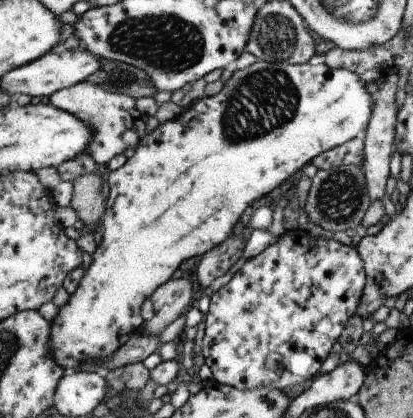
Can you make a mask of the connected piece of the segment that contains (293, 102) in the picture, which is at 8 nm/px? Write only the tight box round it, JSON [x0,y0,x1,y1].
[46,60,373,370]

